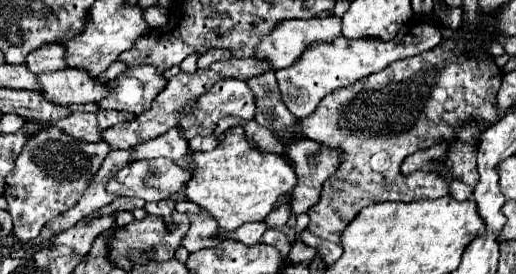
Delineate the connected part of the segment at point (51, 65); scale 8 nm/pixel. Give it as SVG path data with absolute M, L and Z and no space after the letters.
M50 43L40 47L38 51L32 51L26 57L26 65L34 73L50 73L50 71L60 71L66 67L66 49L58 43Z

